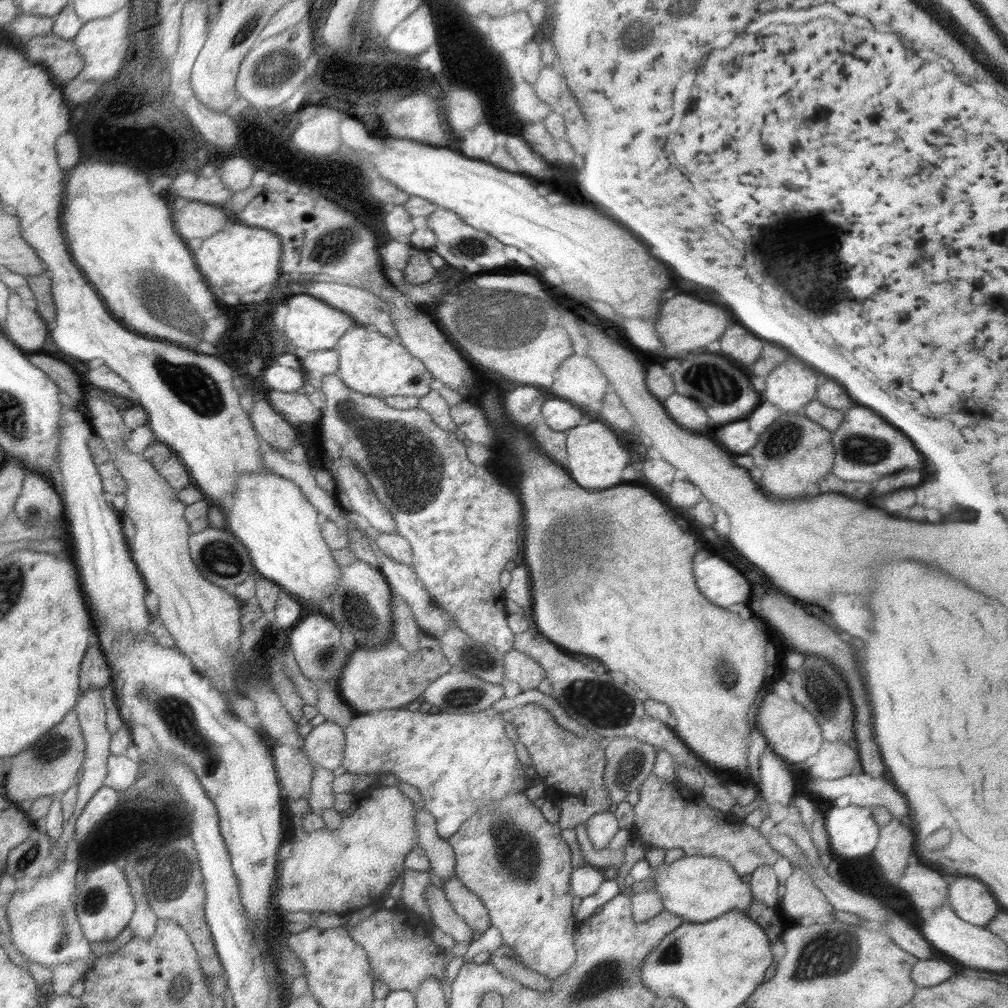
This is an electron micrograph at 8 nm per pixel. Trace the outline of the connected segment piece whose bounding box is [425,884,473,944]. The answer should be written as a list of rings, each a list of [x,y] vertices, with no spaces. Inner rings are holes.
[[[427,886],[425,890],[425,902],[427,902],[427,908],[429,908],[429,914],[431,914],[431,920],[433,924],[445,932],[447,936],[451,936],[457,942],[471,942],[471,930],[469,926],[453,912],[453,906],[449,904],[449,900],[445,898],[445,892],[437,886]]]

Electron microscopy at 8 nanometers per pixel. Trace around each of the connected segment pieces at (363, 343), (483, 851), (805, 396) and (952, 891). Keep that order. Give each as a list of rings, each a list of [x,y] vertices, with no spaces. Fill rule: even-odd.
[[[353,326],[337,340],[333,350],[339,356],[337,378],[341,378],[341,382],[353,392],[381,398],[381,400],[389,396],[421,398],[431,392],[429,384],[435,378],[431,378],[431,374],[425,370],[419,358],[411,356],[399,340],[383,338],[377,330],[369,330],[367,326]]]
[[[509,794],[503,802],[479,810],[447,838],[455,856],[455,876],[483,902],[491,926],[501,932],[523,966],[555,980],[577,960],[573,940],[571,850],[561,838],[559,824],[551,824],[525,794]]]
[[[785,362],[785,364],[777,366],[775,370],[771,370],[769,376],[765,378],[763,396],[773,406],[781,408],[783,414],[793,414],[793,412],[797,414],[805,404],[809,404],[817,398],[817,384],[815,382],[817,382],[817,376],[807,364],[803,364],[803,362]]]
[[[955,878],[947,888],[947,906],[953,908],[957,918],[971,926],[983,928],[1001,910],[995,896],[985,884],[975,878]]]

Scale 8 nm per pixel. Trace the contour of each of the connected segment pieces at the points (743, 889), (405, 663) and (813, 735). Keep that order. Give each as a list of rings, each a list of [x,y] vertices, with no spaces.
[[[683,856],[671,862],[669,866],[663,862],[663,866],[655,870],[651,870],[645,860],[641,860],[641,862],[635,862],[629,876],[635,882],[653,878],[655,894],[663,902],[663,912],[675,914],[683,922],[711,922],[719,918],[721,914],[727,914],[729,910],[747,914],[747,908],[753,902],[751,884],[745,884],[741,876],[733,870],[733,866],[721,858],[703,858],[703,856],[685,858]]]
[[[425,632],[419,634],[419,650],[415,654],[403,652],[395,638],[391,640],[393,642],[387,642],[377,650],[357,646],[353,652],[349,652],[349,660],[341,672],[341,678],[337,680],[337,686],[345,704],[349,704],[351,710],[355,710],[357,714],[369,714],[375,710],[399,710],[405,702],[421,696],[431,682],[447,674],[451,668],[441,652],[439,640]]]
[[[771,688],[767,690],[767,694],[761,700],[755,728],[759,728],[763,732],[763,736],[767,738],[767,746],[773,748],[773,752],[789,764],[799,762],[801,766],[807,766],[825,742],[825,738],[821,734],[821,728],[819,728],[817,720],[813,718],[813,714],[809,714],[801,704],[797,704],[793,700],[787,702],[787,700],[777,698]]]

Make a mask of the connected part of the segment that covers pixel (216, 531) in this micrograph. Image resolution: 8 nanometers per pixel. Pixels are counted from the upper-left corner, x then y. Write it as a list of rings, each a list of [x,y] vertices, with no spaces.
[[[209,526],[203,532],[197,532],[197,534],[189,536],[189,554],[191,554],[191,560],[193,560],[195,568],[207,580],[211,580],[215,586],[227,590],[229,596],[231,596],[231,592],[237,584],[241,584],[247,576],[255,574],[253,560],[249,560],[251,556],[237,554],[239,548],[241,548],[241,542],[237,542],[237,538],[233,534],[229,534],[227,528],[211,528]]]

